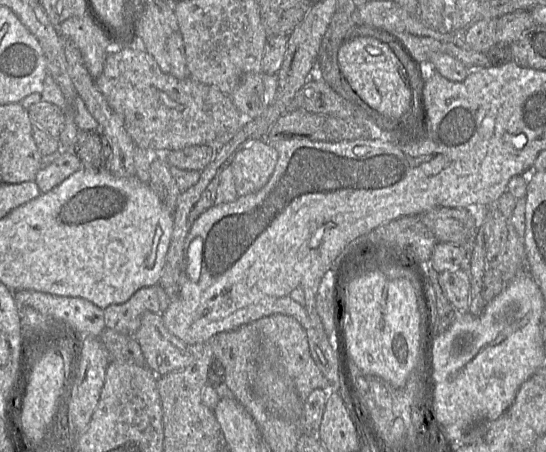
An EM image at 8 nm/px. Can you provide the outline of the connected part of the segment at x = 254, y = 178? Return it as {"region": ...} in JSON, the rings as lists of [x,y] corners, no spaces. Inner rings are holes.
{"region":[[[266,139],[238,149],[230,164],[238,197],[261,190],[273,174],[277,160],[278,152]]]}

